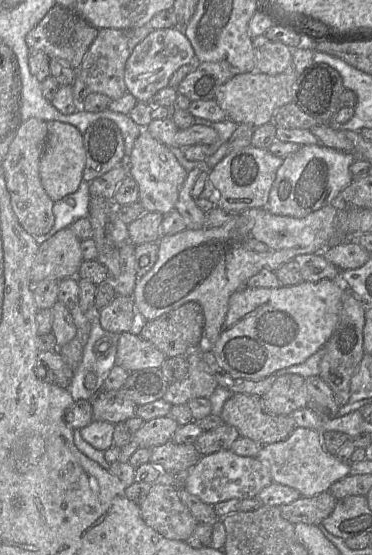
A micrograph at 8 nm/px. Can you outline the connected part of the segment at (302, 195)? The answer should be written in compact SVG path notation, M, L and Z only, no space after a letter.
M302 145L296 153L284 158L277 170L266 209L274 215L304 218L326 205L337 203L340 192L353 180L349 168L354 161L352 153L324 145Z

